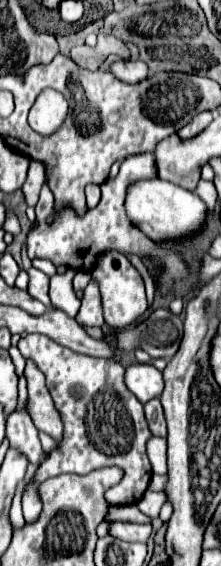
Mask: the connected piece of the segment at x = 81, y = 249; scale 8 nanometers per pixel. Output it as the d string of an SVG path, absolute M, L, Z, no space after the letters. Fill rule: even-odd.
M134 154L132 158L126 158L120 166L118 176L114 180L106 180L102 184L100 204L92 210L86 210L86 214L76 214L70 206L56 212L53 194L45 182L40 192L40 200L35 206L36 220L40 222L40 226L34 228L26 240L28 256L52 260L54 266L66 266L72 270L90 272L90 270L94 270L98 258L108 250L116 250L124 256L136 254L140 258L148 258L154 262L154 274L158 280L160 294L166 296L168 292L172 292L176 282L180 282L188 276L188 264L180 252L156 246L156 242L152 242L138 226L134 226L130 222L130 218L124 210L124 198L128 194L128 186L132 186L132 182L152 180L156 176L158 174L156 174L154 154ZM48 216L54 216L52 224L48 224Z

